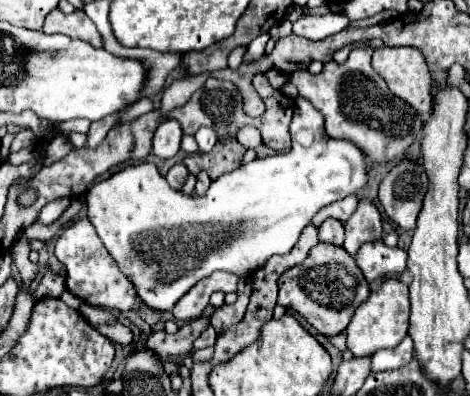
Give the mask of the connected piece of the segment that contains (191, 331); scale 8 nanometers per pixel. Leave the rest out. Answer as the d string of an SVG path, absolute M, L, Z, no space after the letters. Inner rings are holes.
M188 322L184 324L178 334L166 334L164 330L160 332L152 332L148 334L146 338L146 348L152 350L158 358L162 358L164 362L164 372L168 376L174 376L174 374L180 374L178 370L178 364L176 362L170 362L170 356L186 356L192 352L192 342L204 332L202 328L206 328L208 324L196 324L196 322ZM196 326L196 328L192 328Z

